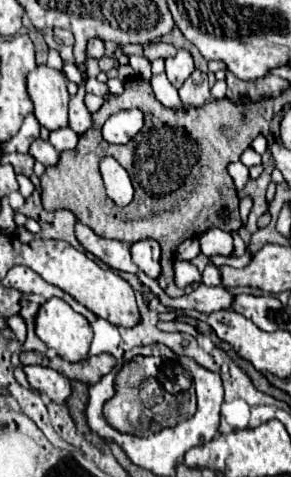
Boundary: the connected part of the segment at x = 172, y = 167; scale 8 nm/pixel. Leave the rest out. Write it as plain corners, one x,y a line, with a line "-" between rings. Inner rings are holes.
134,77
124,83
122,95
110,95
104,105
92,113
92,127
80,135
78,145
74,149
62,151
60,161
52,167
46,167
42,181
42,205
46,211
68,209
76,215
76,219
88,225
98,237
118,239
118,241
140,241
154,239
162,249
162,275
158,277
158,285
170,297
182,297
190,293
194,285
180,289
173,281
173,261
176,249
182,241
190,237
202,235
206,229
220,227
224,231
236,231
242,221
238,219
238,193
234,189
232,177
228,177
226,165
230,161
238,161
244,147
264,131
264,101
272,103
272,99
260,101
244,101
246,95
238,99
216,99
204,103
202,107
188,107
184,111
164,107
152,93
148,81
-
138,107
144,113
144,131
166,129
164,133
164,149
162,143
156,141
154,155
160,157
160,169
150,171
150,177
158,177
158,185
140,187
136,177
134,181
134,201
128,207
118,207
104,191
102,177
90,177
90,133
100,133
104,121
122,111
-
222,213
228,213
228,221
222,221

